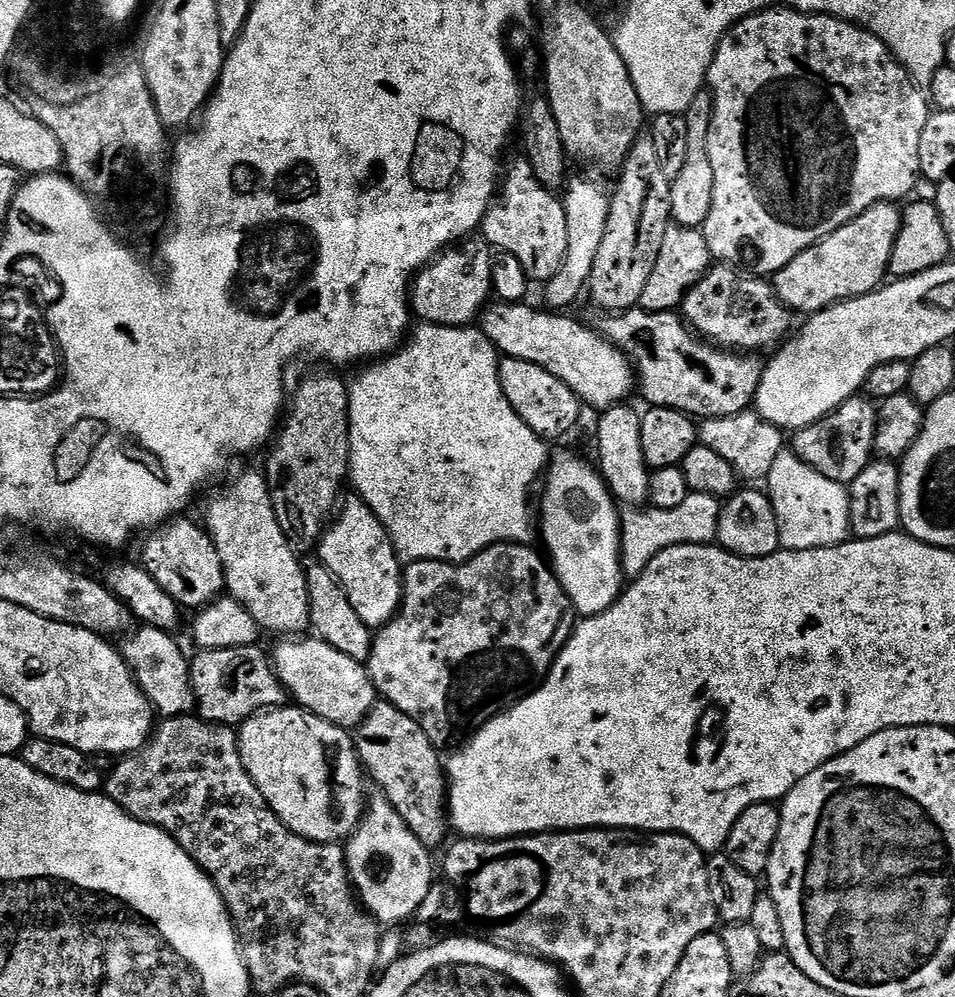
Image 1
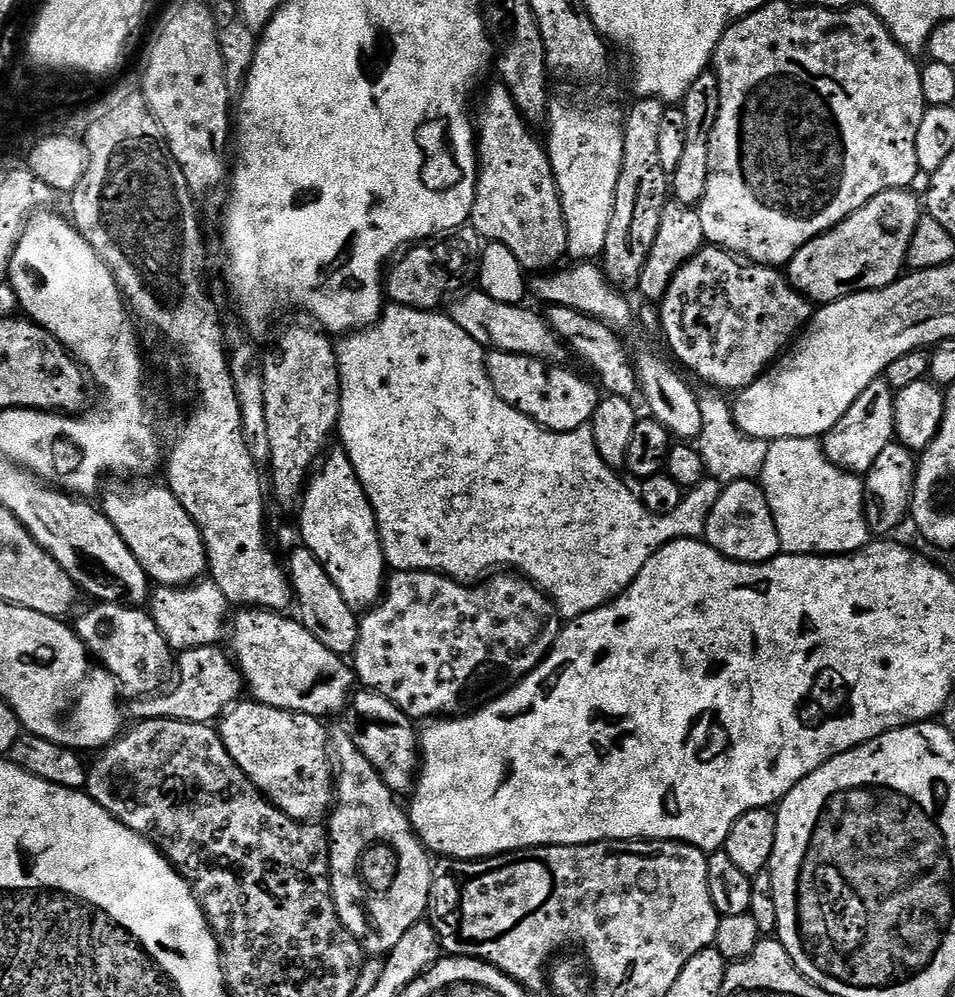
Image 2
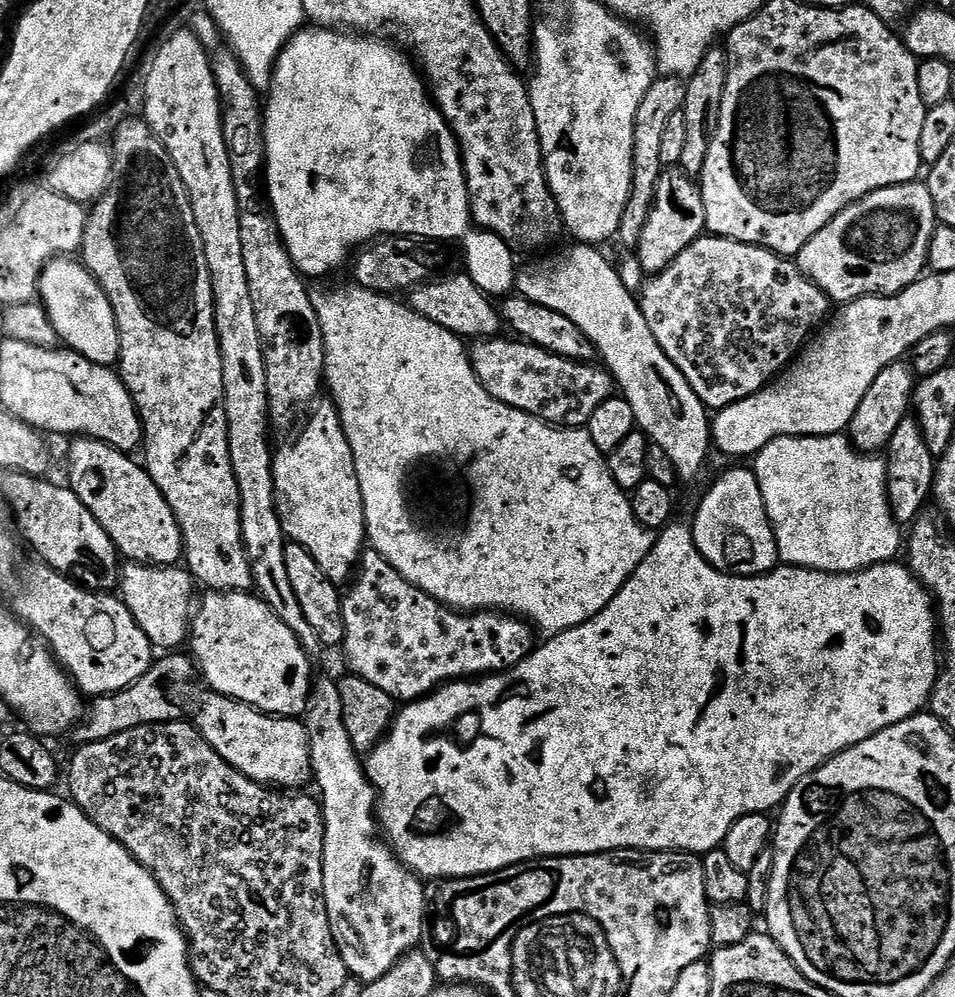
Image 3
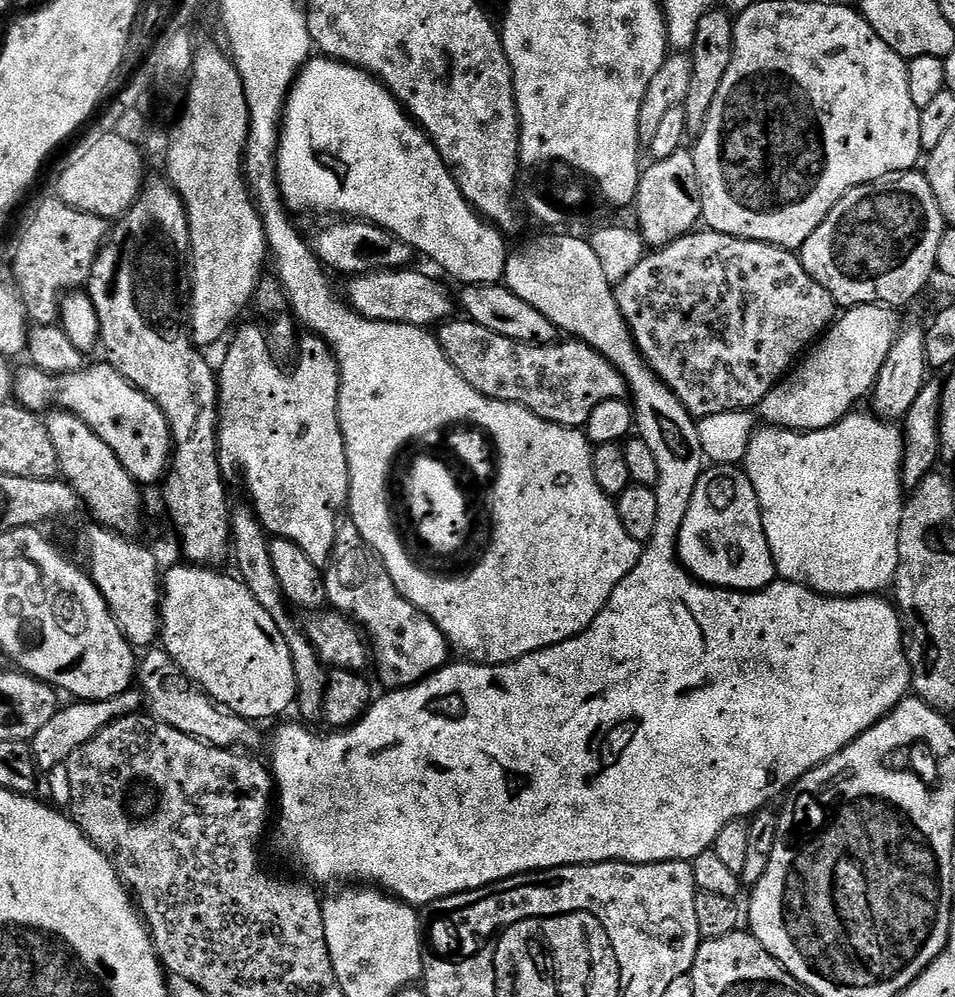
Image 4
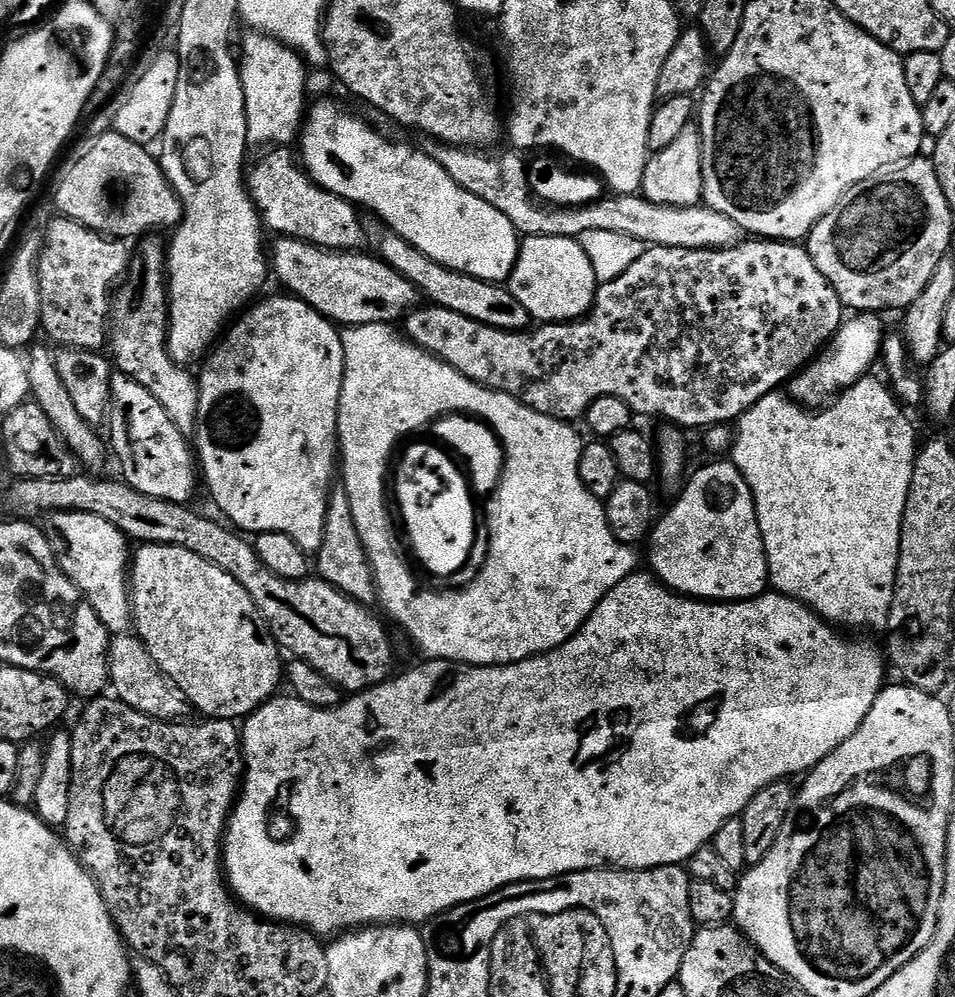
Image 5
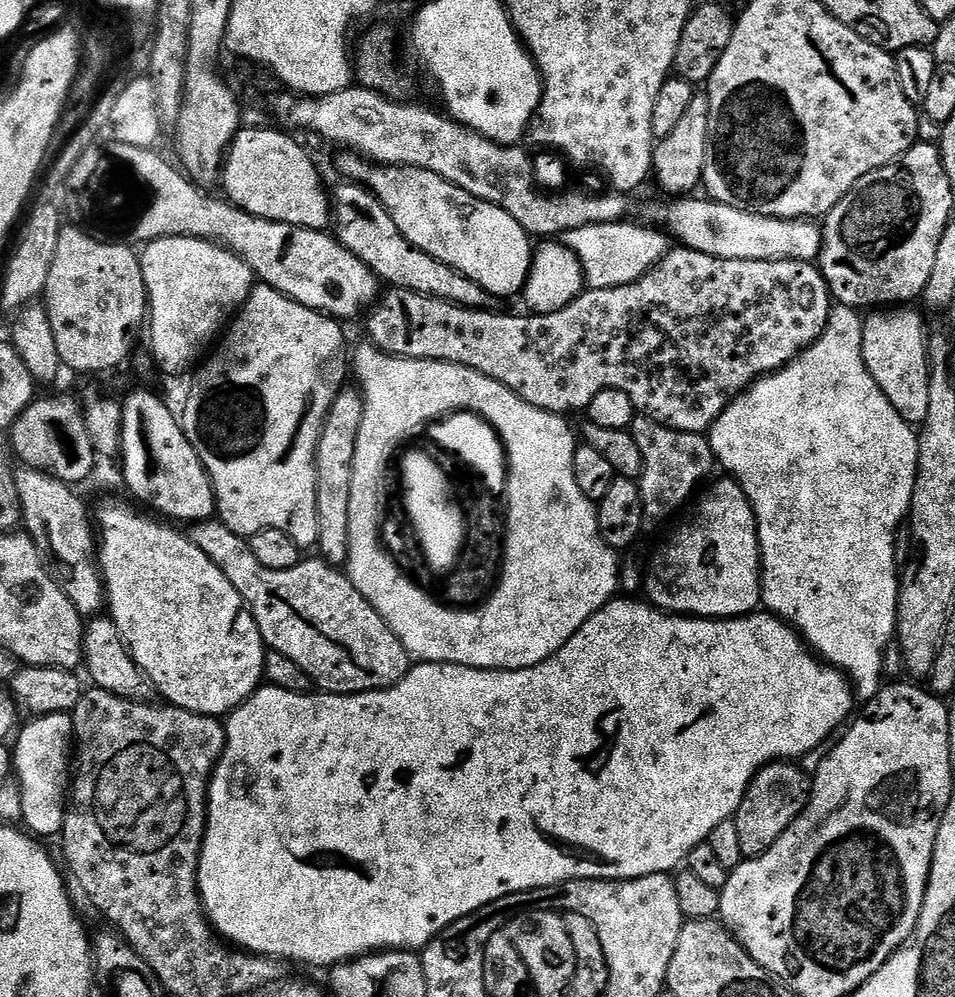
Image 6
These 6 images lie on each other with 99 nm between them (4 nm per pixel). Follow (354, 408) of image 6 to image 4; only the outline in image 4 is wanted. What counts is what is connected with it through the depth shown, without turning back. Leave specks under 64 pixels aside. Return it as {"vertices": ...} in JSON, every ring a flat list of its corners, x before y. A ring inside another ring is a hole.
{"vertices":[[344,522,337,527,330,563,323,577,323,593,327,603,340,615,348,617,353,624,359,626,370,641,370,660,374,668,376,664,376,676,385,684,383,686,385,689,409,688,410,685,433,676,438,669,449,663,448,639,444,637,442,630,438,630,438,626,428,615,420,612,418,606,411,604,400,593,398,586,394,586,386,566,380,560,380,555,365,542,362,534,358,534,358,526,354,526,351,522]]}

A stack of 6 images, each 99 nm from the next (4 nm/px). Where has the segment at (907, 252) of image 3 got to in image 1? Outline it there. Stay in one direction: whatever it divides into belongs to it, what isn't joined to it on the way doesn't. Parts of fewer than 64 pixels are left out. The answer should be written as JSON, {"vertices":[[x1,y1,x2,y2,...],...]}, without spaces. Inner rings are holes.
{"vertices":[[892,202,867,208,861,216,782,266,782,270,778,270,770,280,776,296,793,313,811,314,839,304,841,300,852,300,855,296,875,292,889,275,888,263,900,233,901,219,901,209]]}

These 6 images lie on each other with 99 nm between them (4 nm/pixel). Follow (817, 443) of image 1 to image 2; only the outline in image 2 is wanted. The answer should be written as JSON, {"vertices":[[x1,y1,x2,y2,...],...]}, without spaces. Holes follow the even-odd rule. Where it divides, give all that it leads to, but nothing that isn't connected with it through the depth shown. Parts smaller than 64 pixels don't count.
{"vertices":[[881,378,870,382,862,394,838,418,838,422,825,432,822,437,824,446,824,457,834,466,838,466,843,472,855,472,857,474,866,474,870,466,878,459,878,454,886,450,888,444,893,443,896,427,894,426,894,398,896,392,888,385,887,379]]}

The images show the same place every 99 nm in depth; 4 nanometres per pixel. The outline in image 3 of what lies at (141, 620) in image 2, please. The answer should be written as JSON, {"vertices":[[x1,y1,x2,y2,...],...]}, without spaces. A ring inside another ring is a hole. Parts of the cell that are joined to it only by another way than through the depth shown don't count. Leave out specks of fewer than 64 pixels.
{"vertices":[[36,563,25,572,23,569,24,585,17,590,16,597,10,603,11,611,52,649,53,656,60,661,60,667,72,677,85,697,110,696,113,692,120,692,152,669,154,649,150,638,146,638,142,626,132,617,119,595,97,594,85,588,83,583,54,571,48,564]]}

